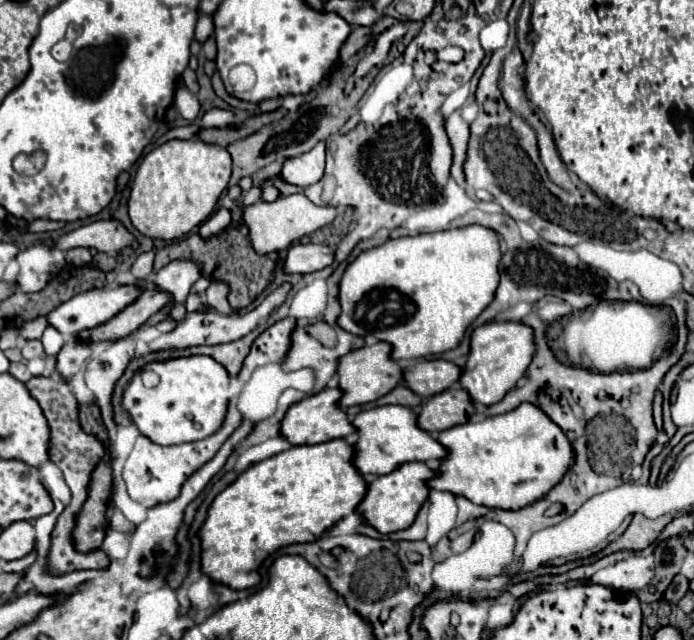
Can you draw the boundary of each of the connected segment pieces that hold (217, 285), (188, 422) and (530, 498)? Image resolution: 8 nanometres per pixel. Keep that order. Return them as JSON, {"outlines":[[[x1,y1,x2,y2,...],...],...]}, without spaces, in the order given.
{"outlines":[[[211,281,211,285,207,287,203,299,209,307,213,307,215,311,223,313,223,315,233,315,233,309,227,303,227,295,229,295,229,287,223,281]],[[191,355,167,361,151,361,143,369,155,371,161,379,159,385,145,387,139,379,139,373,135,373,125,385,121,401,141,435,157,445,177,445,205,439,219,429,229,397,229,375,221,363,207,355]],[[521,403,509,413,455,425,437,435,447,449,437,475,427,481,431,489,463,495,485,507,525,507,557,485,573,463,573,449,563,431,533,403]]]}

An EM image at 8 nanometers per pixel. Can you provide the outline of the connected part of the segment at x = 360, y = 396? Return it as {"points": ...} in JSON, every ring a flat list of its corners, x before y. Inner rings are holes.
{"points":[[375,343,375,345,365,345,359,349,349,351,347,355,339,357,337,363,337,377,339,377,339,407,351,407,351,405,363,405,371,403,383,395,387,395,397,383,401,383,401,369,397,363,389,359,391,345,387,343]]}

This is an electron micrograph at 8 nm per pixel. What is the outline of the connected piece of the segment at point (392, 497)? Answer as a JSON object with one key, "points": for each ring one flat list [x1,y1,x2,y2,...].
{"points":[[415,461,415,463,403,463,395,471,375,477,367,485,365,497,357,505,355,513,367,525,375,527,379,533,393,533,393,531,407,529,415,521,415,515,417,515,419,507,423,505,423,501,429,495,429,487,423,483,423,479,427,479,427,475,431,475,431,471,433,469,429,469,425,463]]}

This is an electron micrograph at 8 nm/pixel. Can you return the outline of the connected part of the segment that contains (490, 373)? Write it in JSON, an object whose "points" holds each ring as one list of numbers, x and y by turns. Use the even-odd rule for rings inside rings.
{"points":[[515,321,505,323,485,323,471,333,467,363,461,367,459,383,469,393,473,403,493,405,503,399,503,395,515,387,515,383,525,375,531,363,535,345,531,327]]}

